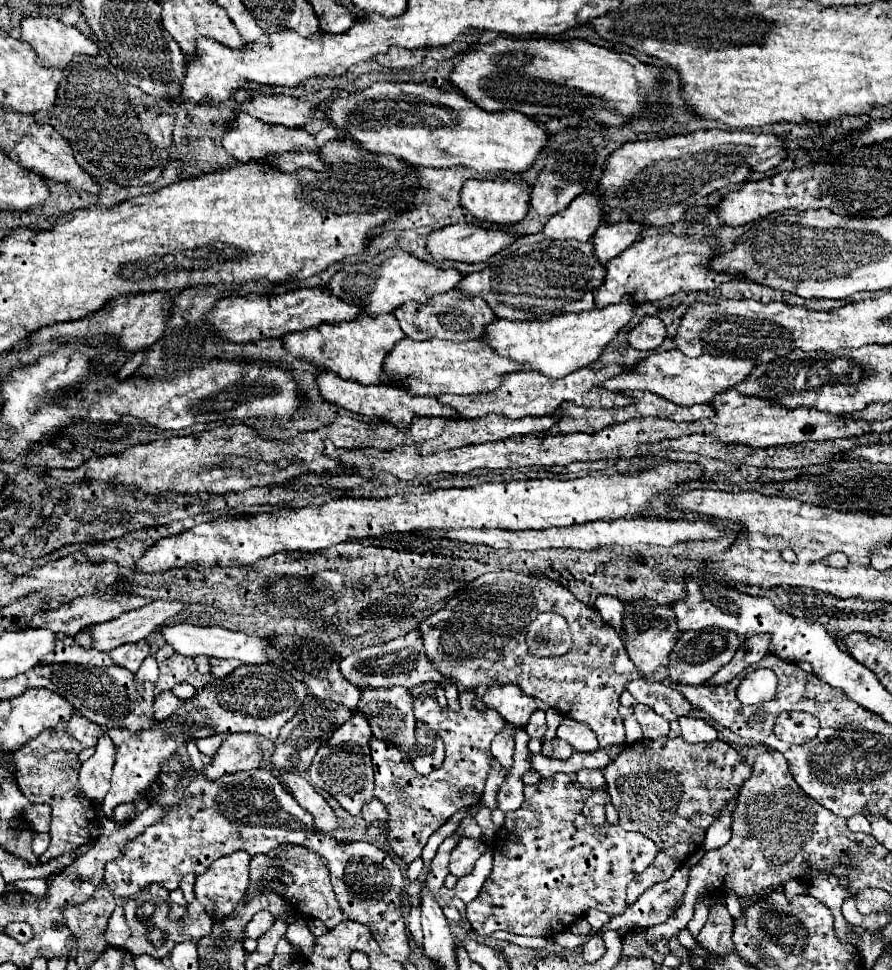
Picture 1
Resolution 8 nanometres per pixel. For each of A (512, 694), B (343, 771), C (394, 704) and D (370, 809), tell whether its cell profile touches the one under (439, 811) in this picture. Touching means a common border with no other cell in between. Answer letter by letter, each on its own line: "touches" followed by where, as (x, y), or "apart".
A: touches (498, 713)
B: touches (372, 767)
C: touches (414, 734)
D: touches (384, 808)

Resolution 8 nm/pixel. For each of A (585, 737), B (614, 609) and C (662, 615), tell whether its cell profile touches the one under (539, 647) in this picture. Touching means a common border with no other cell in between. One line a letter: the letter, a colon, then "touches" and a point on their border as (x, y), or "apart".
A: touches (588, 727)
B: touches (608, 623)
C: touches (631, 659)

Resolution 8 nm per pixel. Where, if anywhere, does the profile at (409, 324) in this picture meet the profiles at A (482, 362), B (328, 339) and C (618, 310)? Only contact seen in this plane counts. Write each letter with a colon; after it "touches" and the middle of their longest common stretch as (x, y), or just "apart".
A: touches (441, 339)
B: touches (399, 324)
C: touches (487, 326)

